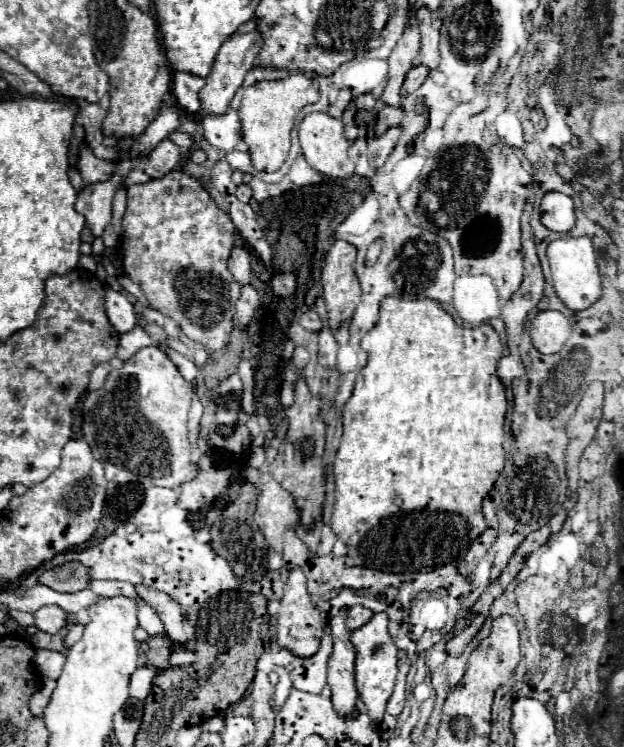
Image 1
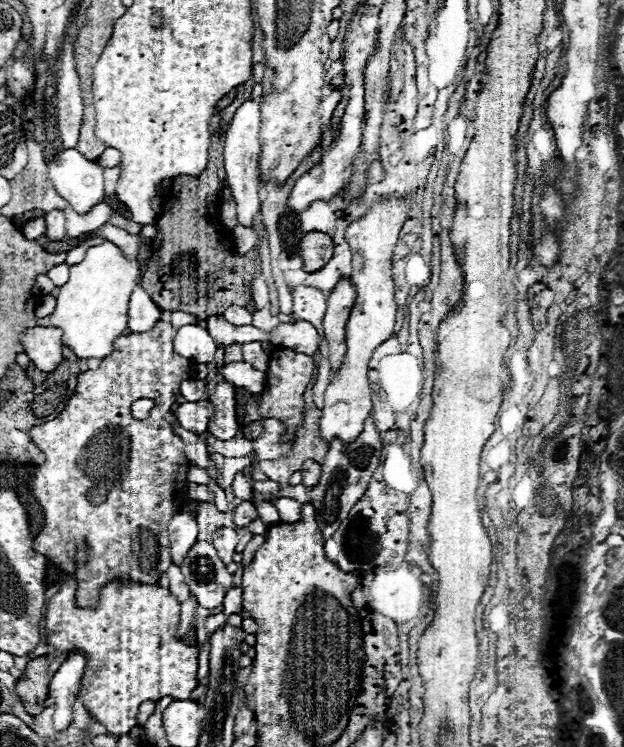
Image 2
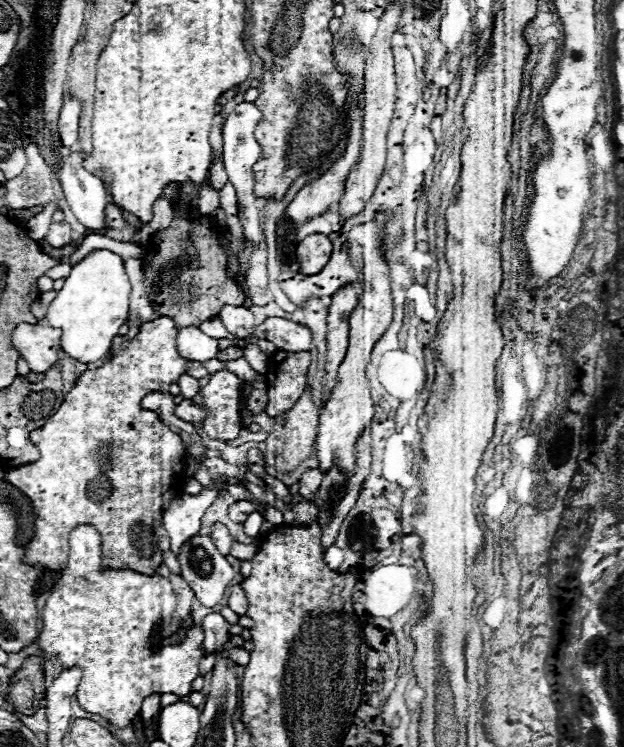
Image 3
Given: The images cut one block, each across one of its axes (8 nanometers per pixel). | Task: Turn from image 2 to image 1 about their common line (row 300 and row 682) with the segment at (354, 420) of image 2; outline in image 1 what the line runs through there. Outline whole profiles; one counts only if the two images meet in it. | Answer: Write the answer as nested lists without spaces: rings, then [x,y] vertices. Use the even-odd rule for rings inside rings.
[[[382,612],[382,614],[374,614],[368,624],[364,624],[362,628],[350,634],[350,642],[356,648],[356,690],[362,702],[366,704],[368,714],[378,720],[384,716],[386,702],[392,696],[394,682],[396,682],[396,670],[398,670],[396,668],[398,648],[394,640],[390,638],[386,626],[388,626],[388,616]]]

